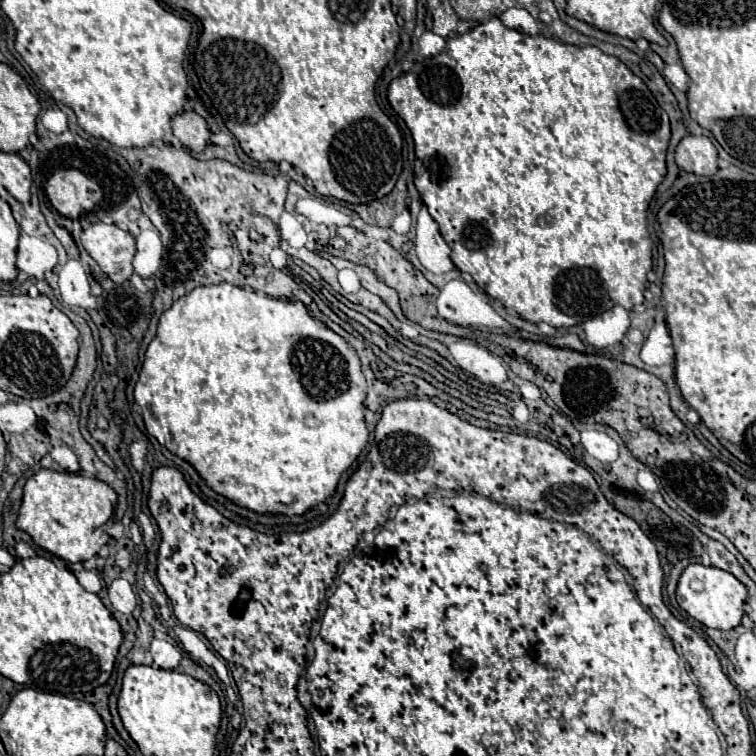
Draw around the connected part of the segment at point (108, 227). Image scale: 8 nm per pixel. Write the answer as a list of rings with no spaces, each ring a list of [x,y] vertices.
[[[97,222],[91,224],[87,230],[81,232],[81,244],[83,248],[89,252],[89,256],[99,264],[99,268],[115,282],[115,284],[123,284],[133,276],[133,256],[135,256],[135,238],[117,228],[115,224],[105,224],[105,222]]]

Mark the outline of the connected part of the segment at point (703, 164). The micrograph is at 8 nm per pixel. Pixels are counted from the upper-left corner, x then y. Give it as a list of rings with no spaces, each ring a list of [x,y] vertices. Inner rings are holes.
[[[685,136],[677,150],[675,162],[679,168],[699,174],[699,176],[713,176],[717,172],[717,148],[707,136]]]

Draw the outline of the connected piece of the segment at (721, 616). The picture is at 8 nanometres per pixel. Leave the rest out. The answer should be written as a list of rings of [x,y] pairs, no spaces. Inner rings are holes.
[[[689,564],[677,584],[677,602],[679,606],[699,620],[701,624],[717,630],[731,630],[741,624],[741,618],[745,614],[743,604],[747,600],[747,588],[725,570],[719,570],[715,566],[703,566],[703,564]]]

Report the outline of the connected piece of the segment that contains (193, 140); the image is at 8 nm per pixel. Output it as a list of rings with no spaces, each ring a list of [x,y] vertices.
[[[183,112],[173,122],[173,134],[193,152],[203,152],[209,142],[209,126],[197,112]]]

